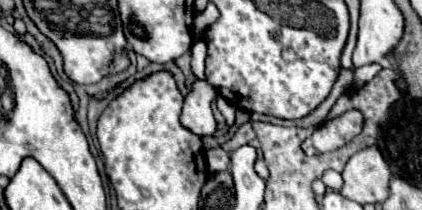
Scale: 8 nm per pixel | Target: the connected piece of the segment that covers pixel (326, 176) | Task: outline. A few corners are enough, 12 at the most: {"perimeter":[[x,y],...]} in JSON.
{"perimeter":[[325,171],[321,179],[335,191],[343,185],[341,173]]}

